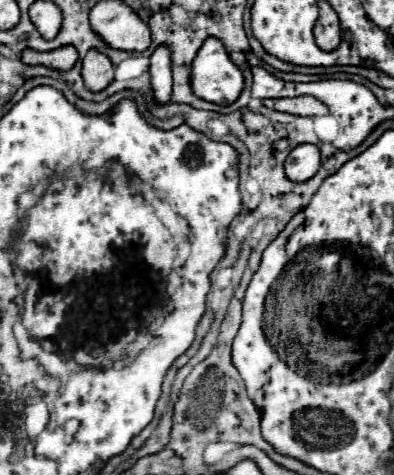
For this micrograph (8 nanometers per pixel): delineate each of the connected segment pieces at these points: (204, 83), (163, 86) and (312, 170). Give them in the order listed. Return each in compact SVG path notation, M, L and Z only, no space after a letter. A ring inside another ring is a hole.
M208 38L192 62L192 92L208 102L226 106L236 102L242 92L242 72L230 62L224 46L216 38Z
M158 46L150 56L150 84L152 96L158 104L168 104L172 94L172 70L170 70L170 50Z
M314 144L296 146L284 162L284 172L288 174L288 180L298 184L310 180L318 172L318 168L320 168L320 152Z

